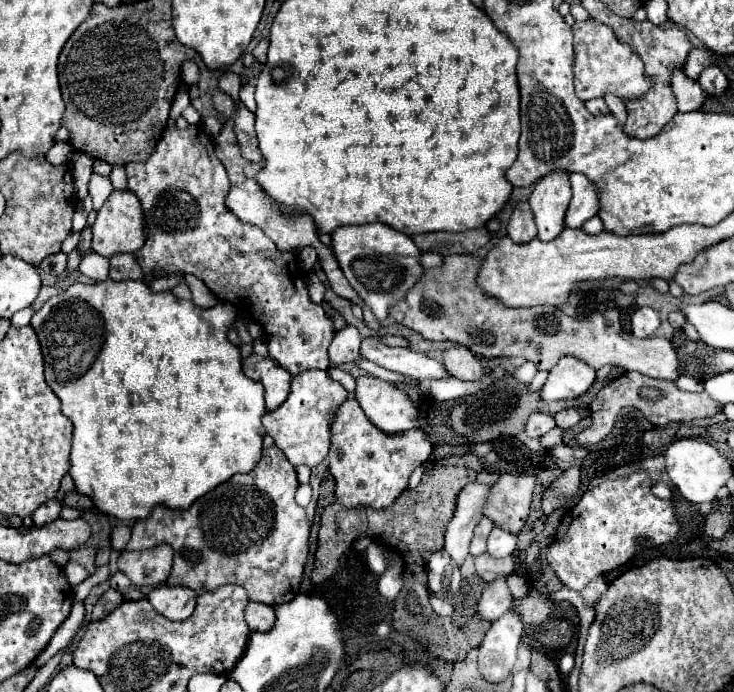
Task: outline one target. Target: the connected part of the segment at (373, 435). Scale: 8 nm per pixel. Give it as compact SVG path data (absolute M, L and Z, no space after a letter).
M347 399L337 409L331 423L329 471L335 477L335 497L345 507L389 507L409 485L409 477L433 451L429 437L421 429L411 429L401 435L383 435L361 411L355 399Z

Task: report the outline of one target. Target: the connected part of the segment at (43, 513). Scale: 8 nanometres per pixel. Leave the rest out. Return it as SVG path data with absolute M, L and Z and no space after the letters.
M57 499L47 501L45 505L41 505L41 507L33 513L33 525L43 527L45 523L55 521L55 519L59 517L59 513L61 513L61 505L59 505L59 501L57 501Z

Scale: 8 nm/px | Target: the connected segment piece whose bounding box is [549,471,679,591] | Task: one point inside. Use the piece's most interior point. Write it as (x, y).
(613, 522)

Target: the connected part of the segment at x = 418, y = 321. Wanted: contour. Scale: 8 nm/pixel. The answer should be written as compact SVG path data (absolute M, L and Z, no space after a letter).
M447 255L441 267L425 271L425 275L421 275L421 283L417 283L417 287L413 287L413 291L409 291L397 307L391 307L389 317L417 331L425 339L459 343L483 357L523 357L547 371L561 357L573 355L589 363L593 369L601 369L611 363L627 371L641 371L653 379L679 379L679 357L669 339L637 339L631 333L625 333L621 329L617 309L607 309L603 313L591 311L585 319L575 319L567 317L553 305L527 309L503 307L499 299L485 295L481 287L475 285L481 263L483 257L475 255Z

